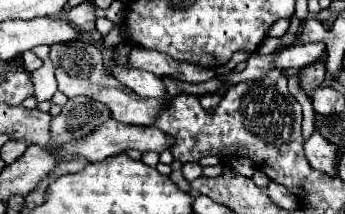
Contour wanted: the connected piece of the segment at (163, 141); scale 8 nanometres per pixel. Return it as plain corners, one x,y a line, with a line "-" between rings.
109,119
107,123
103,123
101,127
97,127
91,135
87,135
85,139
77,141
77,143
71,143
71,145
63,145
63,155
83,155
87,157
91,163
97,163
97,161
105,161
109,159
111,155
119,155
127,149
137,149
141,153
145,151
155,151
155,153
163,153
165,149
171,147
171,143
175,143
175,139
167,133
163,133
161,129
157,127
143,127
143,125
123,125
115,119

